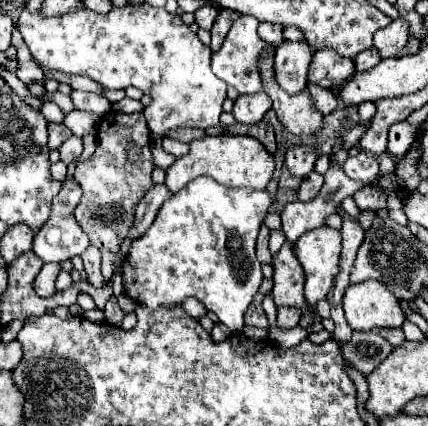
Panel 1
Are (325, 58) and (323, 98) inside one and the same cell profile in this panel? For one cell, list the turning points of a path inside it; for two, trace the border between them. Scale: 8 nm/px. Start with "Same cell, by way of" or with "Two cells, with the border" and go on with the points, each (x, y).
Two cells, with the border (309, 80), (316, 83), (317, 86), (320, 85), (320, 87), (325, 87), (326, 89), (331, 89), (334, 91)

